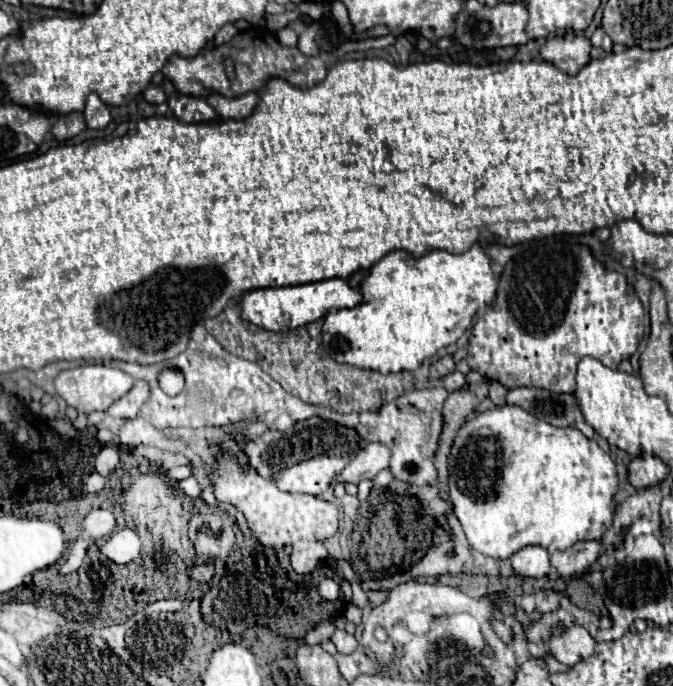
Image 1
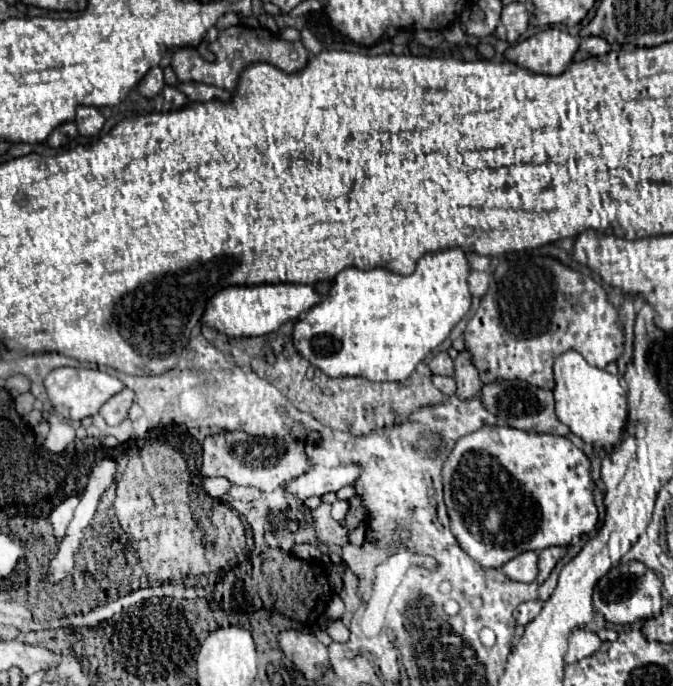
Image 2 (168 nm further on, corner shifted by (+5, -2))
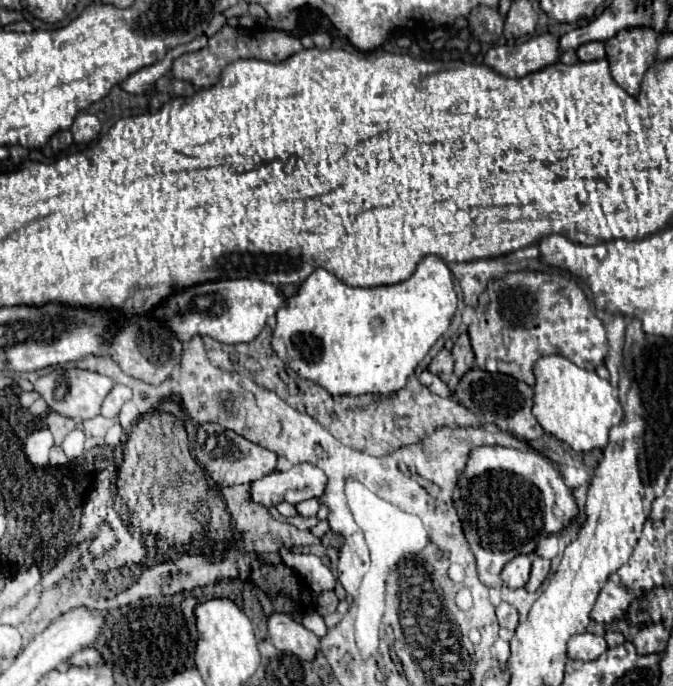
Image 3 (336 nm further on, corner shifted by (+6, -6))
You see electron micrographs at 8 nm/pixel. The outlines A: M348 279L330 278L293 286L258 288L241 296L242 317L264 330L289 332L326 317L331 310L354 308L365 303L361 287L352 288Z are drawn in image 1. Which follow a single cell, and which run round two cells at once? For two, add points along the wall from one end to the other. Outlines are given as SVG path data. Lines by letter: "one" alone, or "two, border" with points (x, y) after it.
A: one

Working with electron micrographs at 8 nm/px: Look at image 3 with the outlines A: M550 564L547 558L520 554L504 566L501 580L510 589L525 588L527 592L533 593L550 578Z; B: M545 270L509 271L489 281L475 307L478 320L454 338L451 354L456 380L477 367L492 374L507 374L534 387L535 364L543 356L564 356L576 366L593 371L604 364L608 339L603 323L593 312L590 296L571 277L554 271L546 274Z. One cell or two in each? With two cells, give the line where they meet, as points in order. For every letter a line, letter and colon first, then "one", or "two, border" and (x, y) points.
A: two, border (532, 557), (531, 569), (525, 587)
B: two, border (465, 328), (474, 355), (475, 366)

